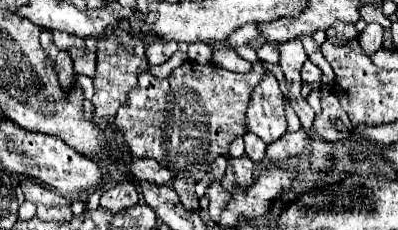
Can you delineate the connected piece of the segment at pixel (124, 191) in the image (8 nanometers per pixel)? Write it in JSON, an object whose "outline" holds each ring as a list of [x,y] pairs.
{"outline":[[[117,185],[101,195],[101,207],[109,211],[123,211],[123,207],[131,207],[139,201],[139,193],[135,185]]]}

